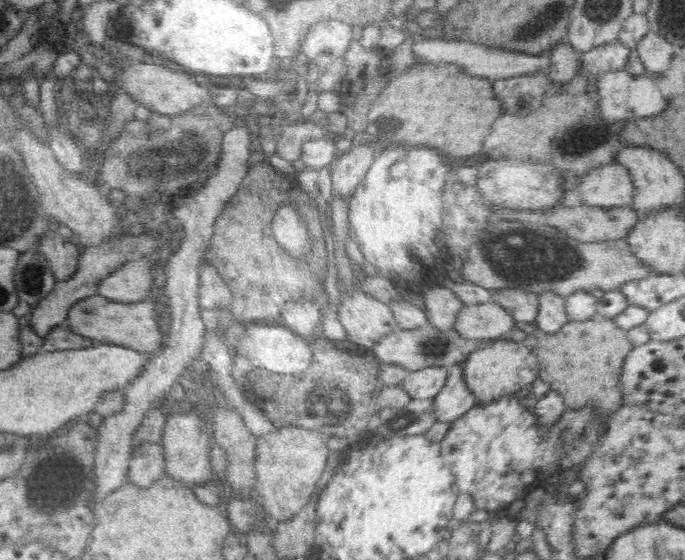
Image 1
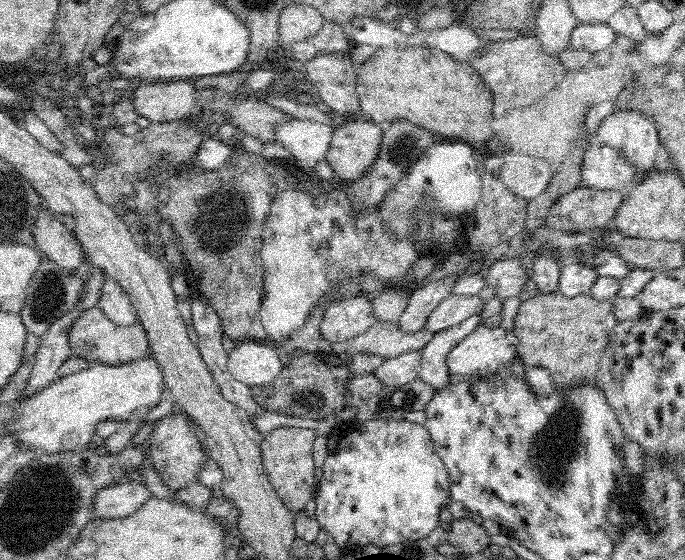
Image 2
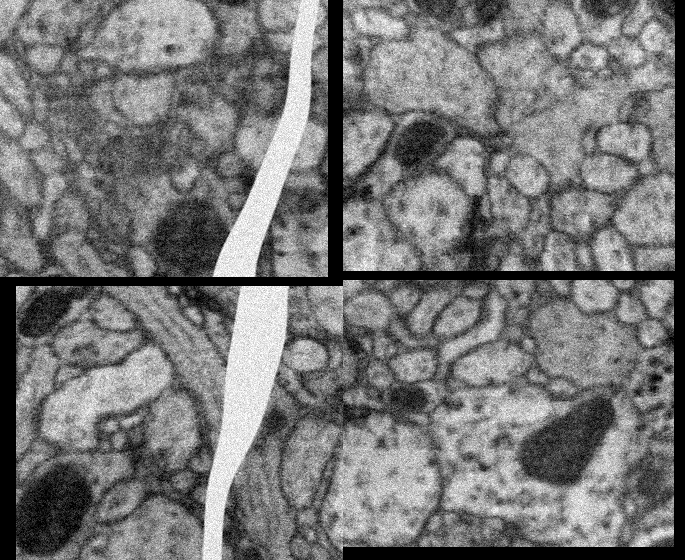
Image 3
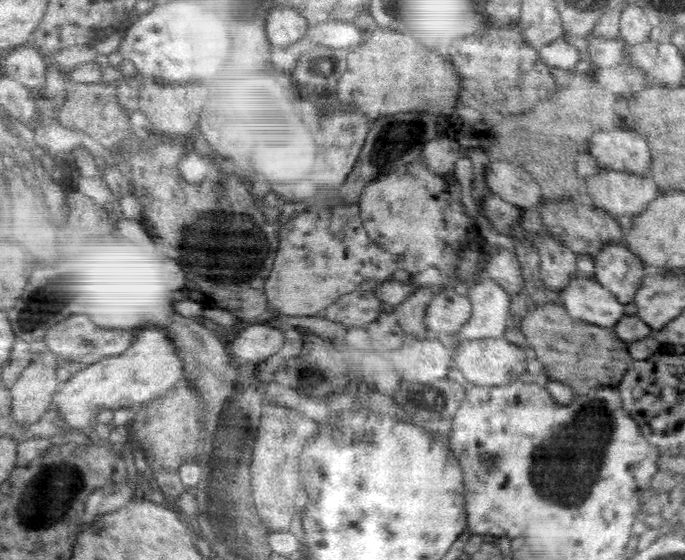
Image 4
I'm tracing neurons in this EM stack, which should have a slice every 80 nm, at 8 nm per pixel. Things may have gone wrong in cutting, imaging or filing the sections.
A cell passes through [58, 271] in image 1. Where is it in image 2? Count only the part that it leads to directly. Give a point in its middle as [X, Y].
[52, 238]

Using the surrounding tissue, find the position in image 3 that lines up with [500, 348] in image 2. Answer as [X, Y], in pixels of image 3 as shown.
[518, 359]

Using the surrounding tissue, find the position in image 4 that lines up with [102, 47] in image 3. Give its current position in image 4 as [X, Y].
[126, 50]

